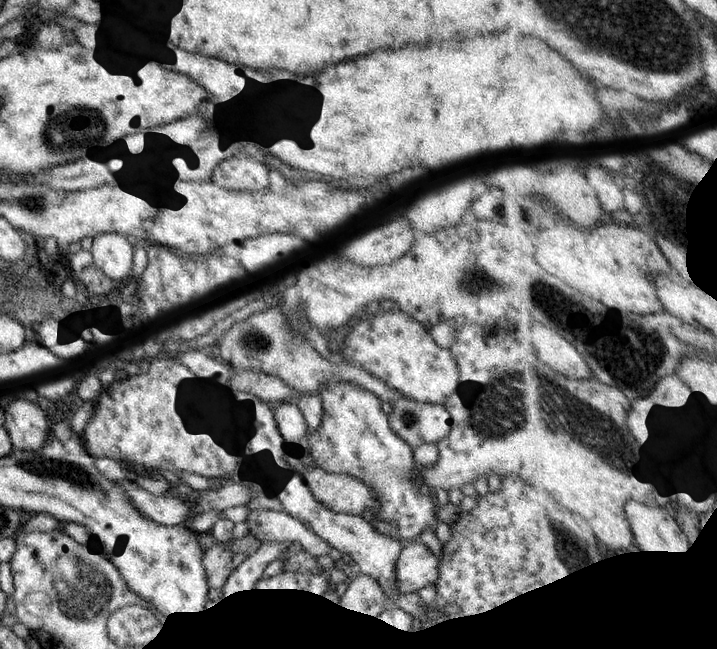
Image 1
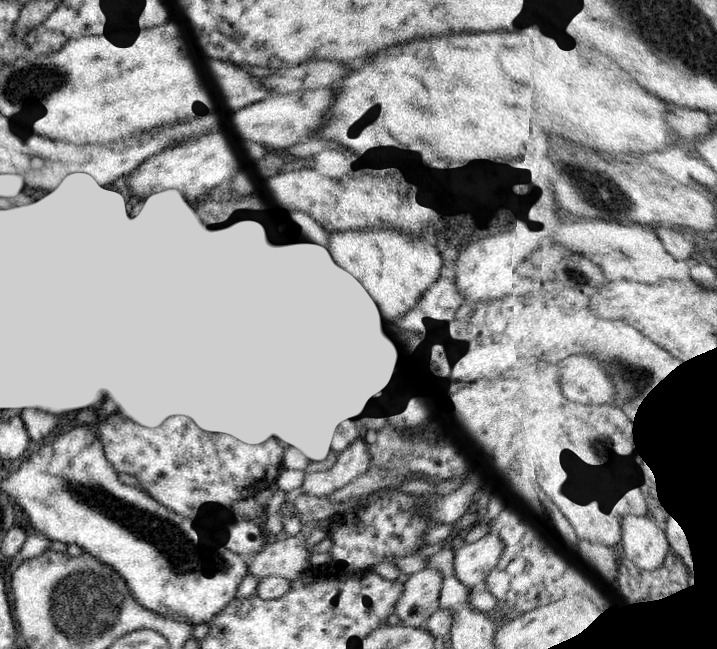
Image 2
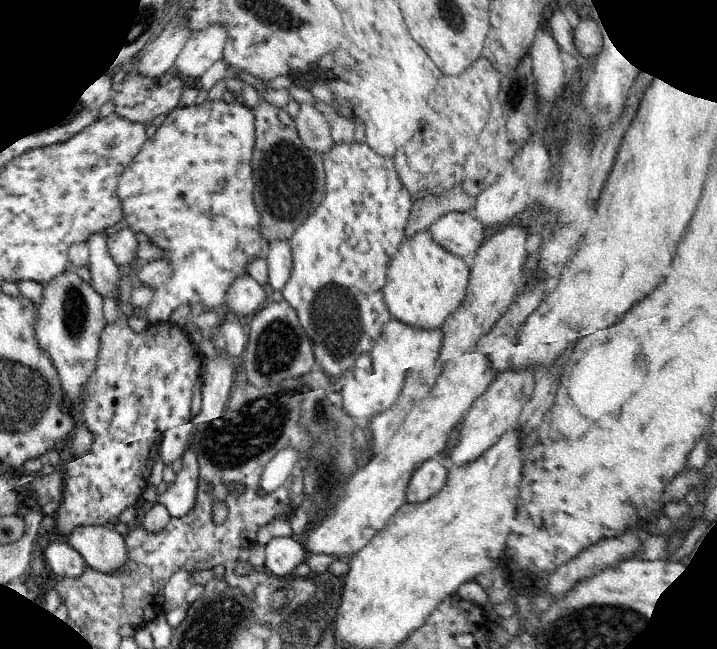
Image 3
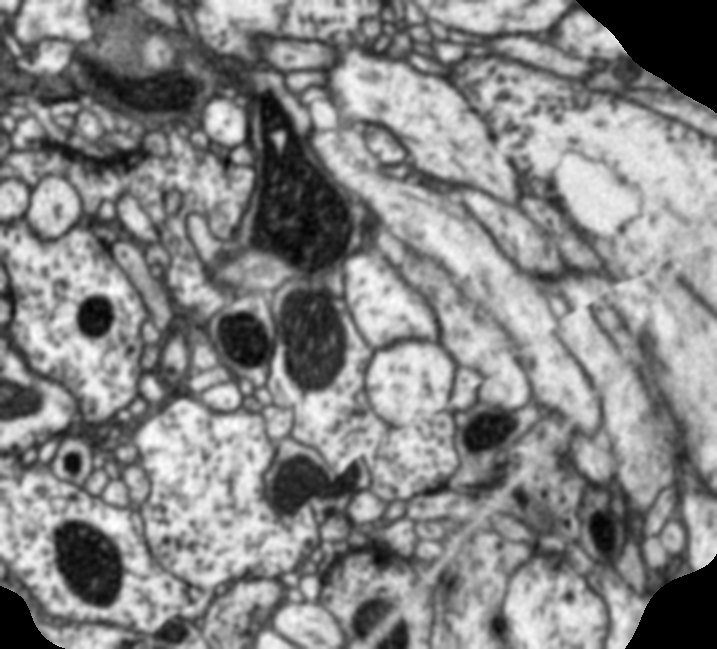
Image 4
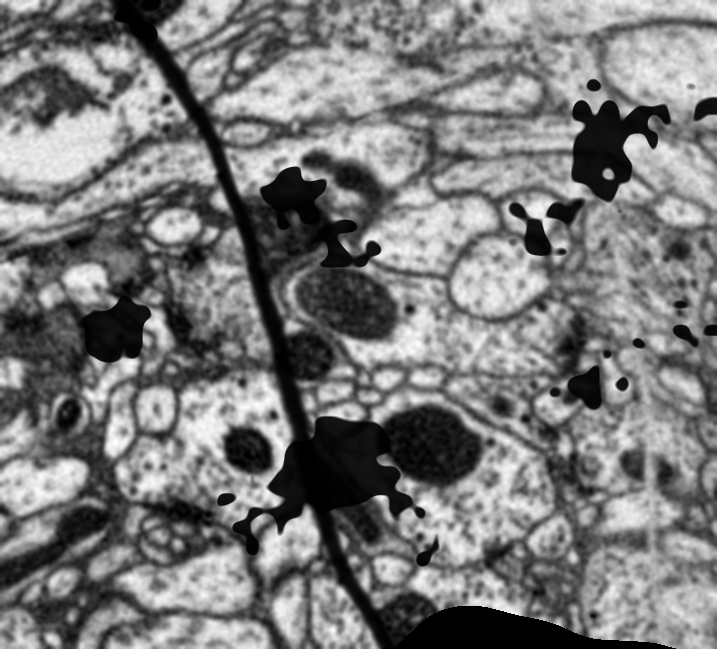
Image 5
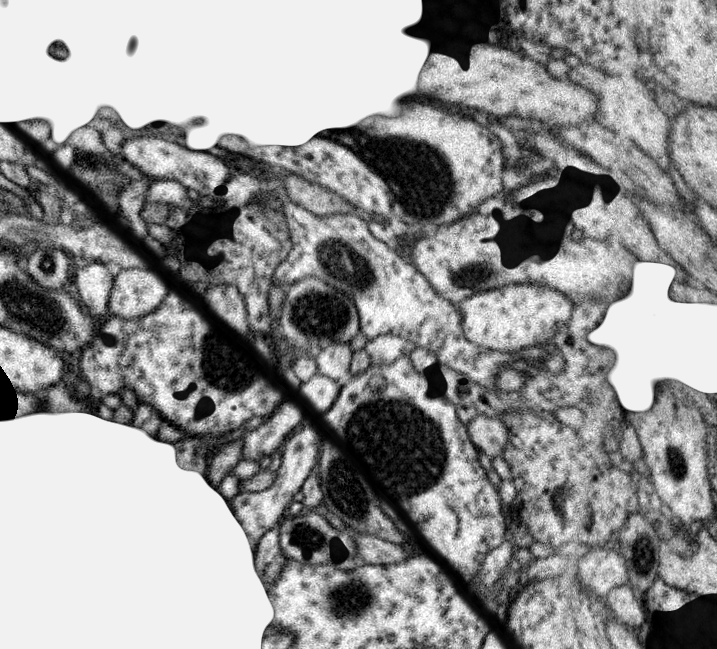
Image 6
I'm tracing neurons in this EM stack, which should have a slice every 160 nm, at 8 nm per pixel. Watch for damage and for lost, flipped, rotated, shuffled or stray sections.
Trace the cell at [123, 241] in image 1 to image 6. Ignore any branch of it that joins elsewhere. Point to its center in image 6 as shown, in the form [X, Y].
[161, 158]

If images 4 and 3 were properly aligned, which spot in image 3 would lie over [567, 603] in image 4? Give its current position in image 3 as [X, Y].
[470, 0]

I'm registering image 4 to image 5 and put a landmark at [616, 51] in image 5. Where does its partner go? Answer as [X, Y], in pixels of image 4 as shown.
[684, 329]

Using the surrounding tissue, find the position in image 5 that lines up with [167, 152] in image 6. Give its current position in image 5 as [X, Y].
[157, 215]

